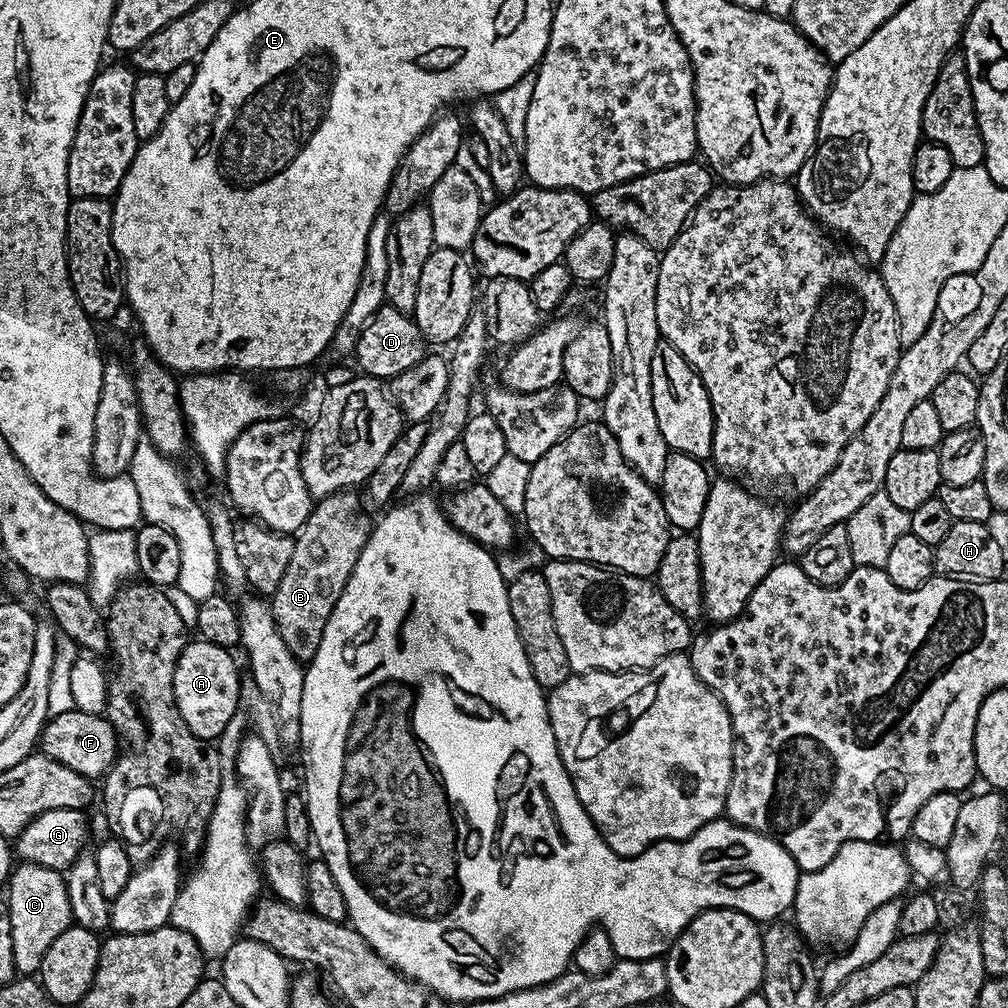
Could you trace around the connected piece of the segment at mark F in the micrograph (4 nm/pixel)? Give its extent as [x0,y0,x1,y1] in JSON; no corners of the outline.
[40,708,119,780]

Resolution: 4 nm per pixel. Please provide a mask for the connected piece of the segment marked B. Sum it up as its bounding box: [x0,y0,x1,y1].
[270,490,370,662]

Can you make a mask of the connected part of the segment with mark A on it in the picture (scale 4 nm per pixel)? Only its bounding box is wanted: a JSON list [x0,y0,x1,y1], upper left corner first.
[174,638,240,742]

